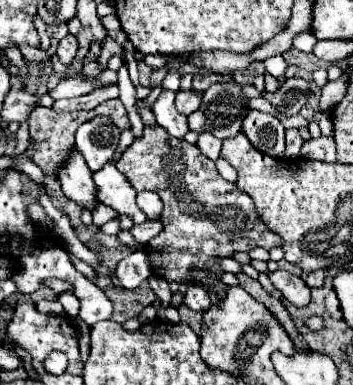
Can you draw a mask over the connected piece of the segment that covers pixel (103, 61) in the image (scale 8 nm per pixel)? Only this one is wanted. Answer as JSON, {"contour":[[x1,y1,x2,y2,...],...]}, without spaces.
{"contour":[[105,38,105,42,103,42,103,50,101,50,101,56,97,58,101,70,107,68,107,60,109,60,109,56,113,56,113,54,121,56,121,46,119,46,117,42,113,42,111,38]]}

